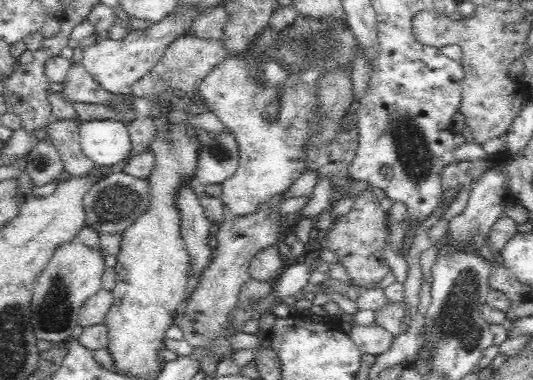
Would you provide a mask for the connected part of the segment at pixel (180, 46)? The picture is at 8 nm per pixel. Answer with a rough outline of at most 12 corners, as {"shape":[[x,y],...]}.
{"shape":[[184,35],[133,86],[191,94],[227,60],[222,40]]}

